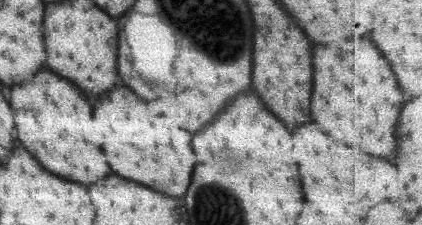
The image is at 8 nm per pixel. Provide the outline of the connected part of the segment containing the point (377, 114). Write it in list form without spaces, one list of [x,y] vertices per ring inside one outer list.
[[[347,38],[313,50],[313,92],[311,116],[321,130],[353,150],[365,150],[395,162],[397,122],[405,94],[381,50],[367,38]]]

